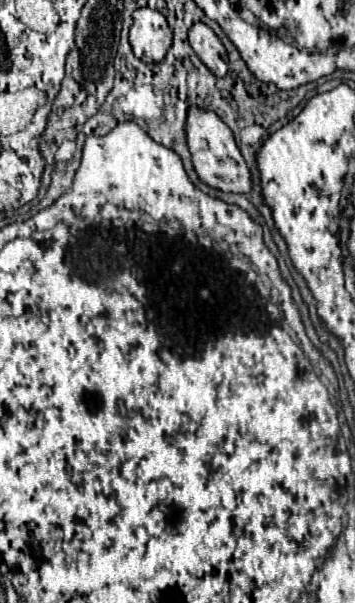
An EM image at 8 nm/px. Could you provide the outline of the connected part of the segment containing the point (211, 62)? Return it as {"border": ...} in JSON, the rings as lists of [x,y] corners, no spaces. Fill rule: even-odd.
{"border":[[[203,22],[193,24],[189,30],[189,44],[193,46],[199,60],[217,76],[223,78],[227,74],[227,52],[217,34]]]}

